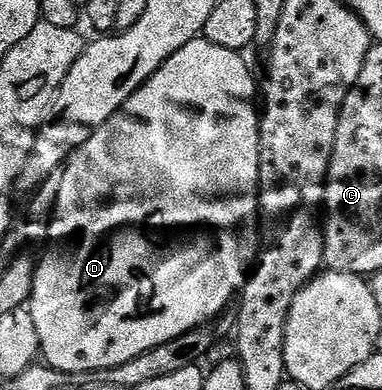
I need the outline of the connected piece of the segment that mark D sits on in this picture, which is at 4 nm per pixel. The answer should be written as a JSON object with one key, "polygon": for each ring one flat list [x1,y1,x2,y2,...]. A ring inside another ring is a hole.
{"polygon":[[199,39,190,41,184,47,180,47,180,51,176,51,176,55,172,55,166,60,155,73,140,86,134,94,126,100,120,112,112,119,108,119,108,123,104,123,92,135,92,139,88,139,88,143,84,143,81,149,70,156,69,161,64,166,64,183,60,183,60,195,54,204,54,216,50,219,50,236,48,244,45,246,46,254,43,255,42,261,37,262,34,271,34,290,30,296,29,310,32,315,32,320,36,323,36,335,40,335,40,350,41,356,44,358,45,364,51,369,57,369,60,373,94,373,97,369,111,369,112,367,120,367,120,363,128,363,128,359,136,359,140,355,144,355,144,351,152,351,152,347,160,347,160,343,168,343,172,339,176,339,180,335,184,335,188,331,192,331,196,327,206,325,214,318,222,316,231,308,232,302,241,294,242,289,246,286,246,278,250,276,257,260,258,250,260,248,260,210,258,208,258,184,260,183,260,131,258,123,260,120,259,110,250,100,255,100,256,89,254,93,254,77,250,74,250,69,246,66,246,61,241,52,237,49,229,49,228,47,216,47,216,43]]}

